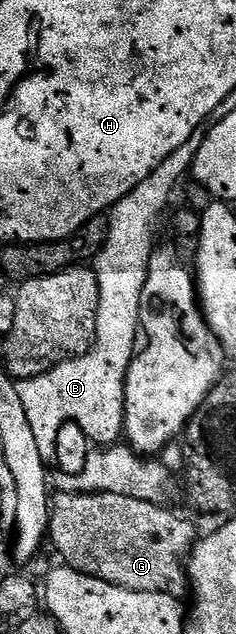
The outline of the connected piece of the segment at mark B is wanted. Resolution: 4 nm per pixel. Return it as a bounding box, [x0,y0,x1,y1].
[18,152,191,462]

